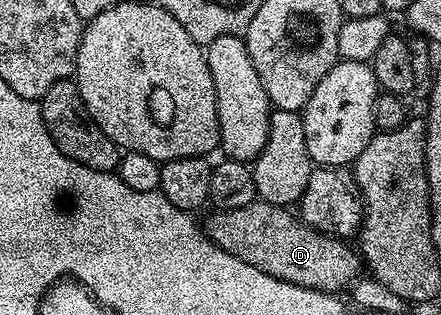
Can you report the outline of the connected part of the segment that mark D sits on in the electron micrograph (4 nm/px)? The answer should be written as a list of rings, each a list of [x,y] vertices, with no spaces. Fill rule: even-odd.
[[[255,200],[244,208],[218,210],[215,218],[204,222],[204,229],[224,252],[232,252],[244,264],[252,264],[252,268],[260,268],[260,272],[268,272],[276,280],[288,280],[313,290],[345,291],[359,277],[359,251],[349,241],[313,230],[301,217],[290,213],[285,206]]]

